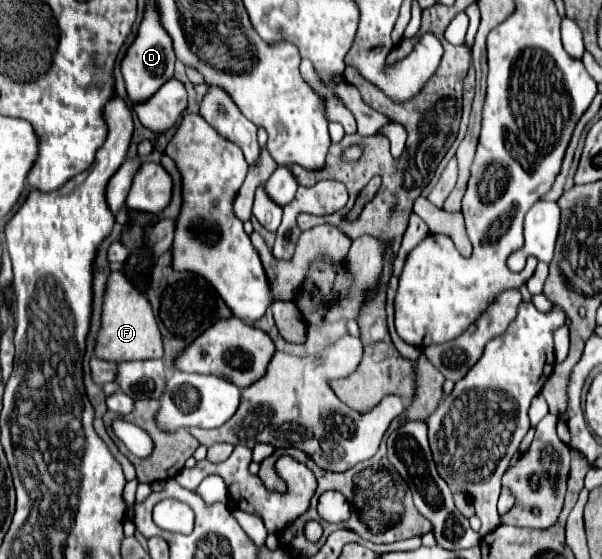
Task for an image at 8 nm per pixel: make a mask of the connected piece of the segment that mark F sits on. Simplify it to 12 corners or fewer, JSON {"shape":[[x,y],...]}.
{"shape":[[109,273],[95,355],[161,359],[147,297]]}

